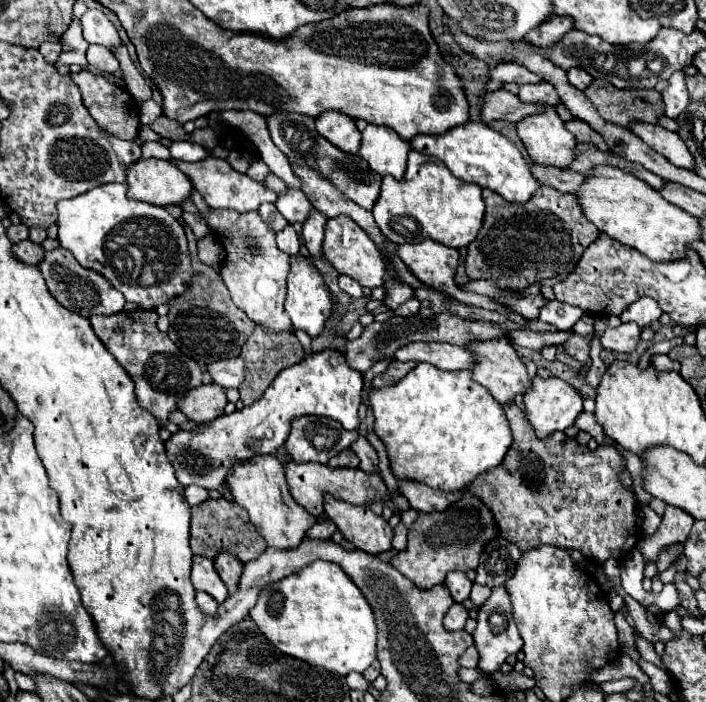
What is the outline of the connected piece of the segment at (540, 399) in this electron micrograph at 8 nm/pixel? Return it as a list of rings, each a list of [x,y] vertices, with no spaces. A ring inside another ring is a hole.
[[[555,375],[547,377],[547,379],[535,377],[533,379],[533,387],[527,391],[527,395],[523,399],[525,399],[529,423],[533,425],[533,429],[535,429],[539,439],[545,439],[553,431],[565,431],[567,427],[571,427],[575,423],[575,419],[583,411],[581,393],[571,383],[567,383],[567,381],[563,381],[563,379],[555,377]]]

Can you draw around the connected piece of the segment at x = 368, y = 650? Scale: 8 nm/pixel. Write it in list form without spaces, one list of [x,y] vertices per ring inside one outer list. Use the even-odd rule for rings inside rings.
[[[319,559],[309,563],[301,571],[267,585],[261,591],[257,605],[251,609],[251,617],[255,619],[259,631],[281,653],[307,661],[313,667],[325,667],[335,675],[349,675],[351,671],[363,673],[377,659],[377,623],[371,605],[337,563]]]

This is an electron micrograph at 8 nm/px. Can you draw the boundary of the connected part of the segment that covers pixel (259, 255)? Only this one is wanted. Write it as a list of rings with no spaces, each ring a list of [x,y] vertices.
[[[211,209],[205,219],[227,251],[221,277],[231,293],[233,303],[245,311],[249,319],[267,327],[269,331],[291,331],[291,321],[283,311],[285,279],[291,269],[291,257],[277,249],[275,233],[261,221],[257,211],[237,213],[229,209]]]

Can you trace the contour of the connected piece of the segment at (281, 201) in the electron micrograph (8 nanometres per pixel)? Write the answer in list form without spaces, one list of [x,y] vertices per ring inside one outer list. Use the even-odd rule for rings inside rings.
[[[289,189],[287,193],[279,195],[275,205],[289,223],[305,223],[307,215],[313,211],[313,205],[305,197],[305,193],[297,189]]]

